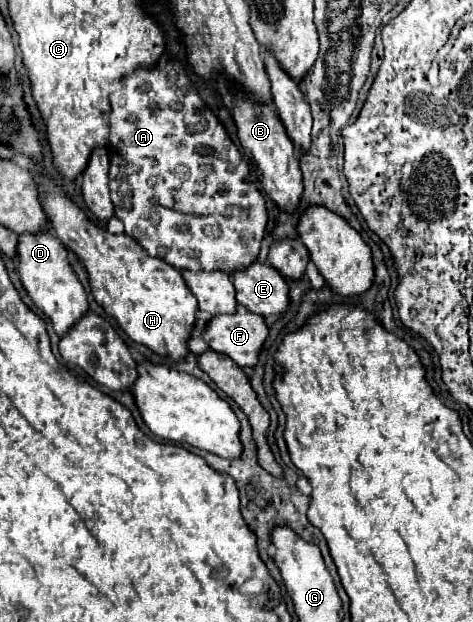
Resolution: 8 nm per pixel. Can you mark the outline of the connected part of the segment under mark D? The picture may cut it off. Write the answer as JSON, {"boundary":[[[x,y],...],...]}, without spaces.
{"boundary":[[[50,231],[22,233],[16,247],[16,261],[22,287],[26,289],[34,305],[50,317],[54,331],[58,335],[64,335],[88,311],[86,291],[68,263],[66,247]]]}

